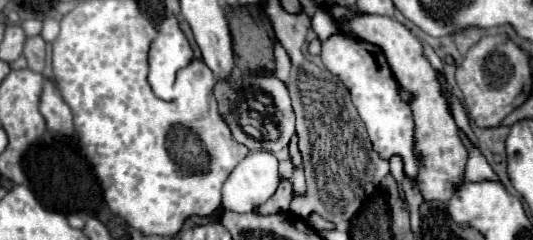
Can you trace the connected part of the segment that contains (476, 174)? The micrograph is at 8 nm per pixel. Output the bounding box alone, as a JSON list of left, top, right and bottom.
[459,129,499,181]

